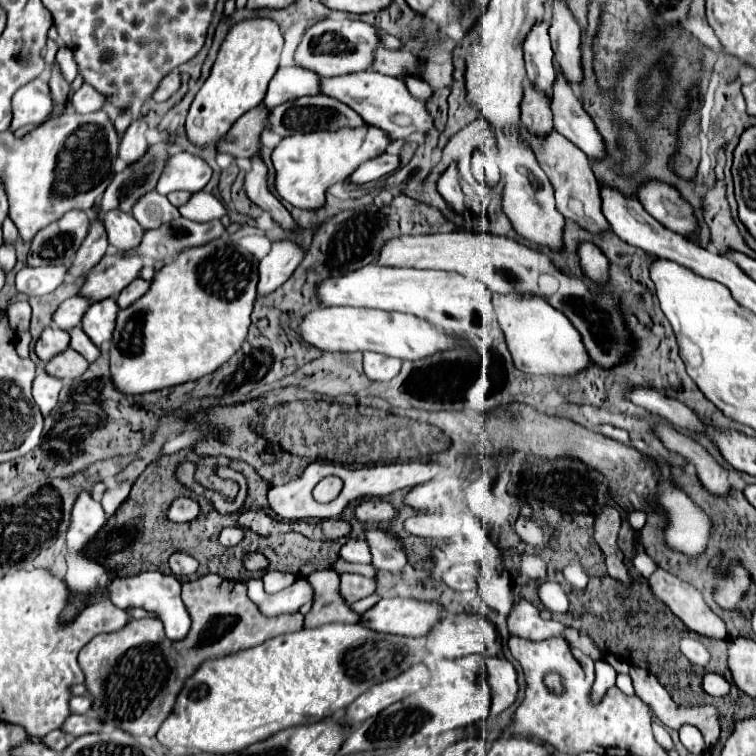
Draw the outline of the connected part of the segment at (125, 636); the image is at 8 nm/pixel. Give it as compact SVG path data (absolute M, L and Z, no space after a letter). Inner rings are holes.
M203 575L195 581L183 583L181 599L183 599L187 611L191 613L191 621L193 621L191 631L183 641L169 641L167 635L163 633L161 621L147 617L147 619L131 619L119 631L97 635L93 641L89 641L81 649L79 665L81 665L83 675L85 675L85 687L89 691L91 701L93 701L89 715L99 717L103 721L103 731L123 729L133 737L139 737L139 735L155 737L159 725L171 713L175 697L179 695L179 689L183 687L185 679L191 673L195 673L195 669L197 669L197 665L201 665L201 661L205 661L209 657L235 653L239 649L259 645L259 643L263 643L271 637L277 637L281 633L295 631L295 629L291 629L289 619L279 619L279 615L277 617L265 617L259 611L259 607L243 595L243 591L237 591L237 587L233 587L233 581L223 579L219 575ZM237 599L243 603L243 619L237 619Z

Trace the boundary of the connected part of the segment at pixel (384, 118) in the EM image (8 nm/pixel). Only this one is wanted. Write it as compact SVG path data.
M357 71L357 73L321 79L319 91L327 97L335 97L337 101L341 101L347 107L351 107L353 111L357 111L365 123L379 125L383 131L387 131L387 135L393 141L401 141L415 131L427 133L431 129L431 115L429 115L427 107L407 91L405 81L401 81L401 79L387 77L387 75L375 73L375 71Z

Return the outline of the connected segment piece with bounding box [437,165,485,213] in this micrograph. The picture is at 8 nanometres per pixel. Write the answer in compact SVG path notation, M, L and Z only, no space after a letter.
M449 165L437 177L437 189L445 197L445 201L459 213L465 213L465 211L479 213L479 209L485 207L485 201L479 199L475 193L465 193L465 185L463 185L463 179L459 177L457 165Z

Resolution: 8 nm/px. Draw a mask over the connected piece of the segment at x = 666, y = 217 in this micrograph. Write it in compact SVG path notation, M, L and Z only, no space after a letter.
M661 181L643 183L639 189L639 201L643 203L645 211L655 217L663 227L681 235L697 231L697 221L691 205L683 201L679 191L671 185Z

